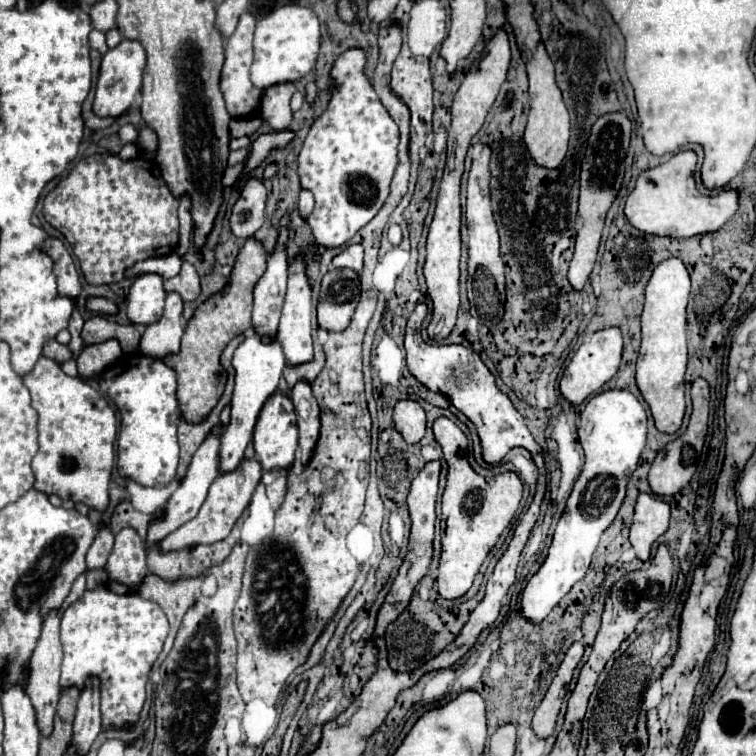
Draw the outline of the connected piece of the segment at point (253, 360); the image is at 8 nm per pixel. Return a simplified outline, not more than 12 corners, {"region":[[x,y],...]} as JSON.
{"region":[[247,336],[235,350],[231,424],[219,474],[241,462],[263,404],[277,390],[279,342]]}

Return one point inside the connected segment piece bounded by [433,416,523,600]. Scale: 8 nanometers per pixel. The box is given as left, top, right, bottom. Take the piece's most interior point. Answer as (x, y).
(476, 510)

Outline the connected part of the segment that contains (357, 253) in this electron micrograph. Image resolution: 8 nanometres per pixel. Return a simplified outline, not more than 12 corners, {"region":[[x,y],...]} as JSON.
{"region":[[347,246],[333,258],[335,268],[361,272],[363,246]]}

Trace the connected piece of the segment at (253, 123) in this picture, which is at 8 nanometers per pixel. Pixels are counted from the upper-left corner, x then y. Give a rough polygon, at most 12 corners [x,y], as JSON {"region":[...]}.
{"region":[[261,118],[231,120],[231,138],[253,136]]}

